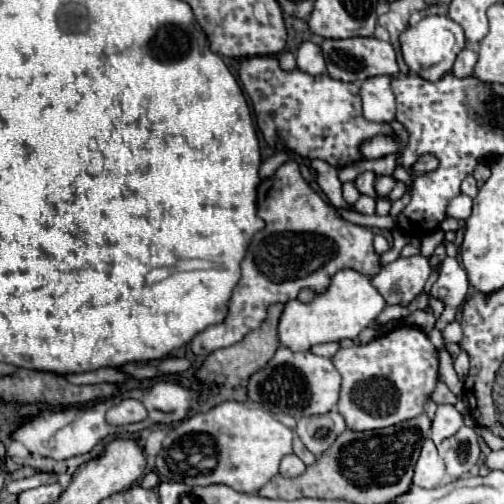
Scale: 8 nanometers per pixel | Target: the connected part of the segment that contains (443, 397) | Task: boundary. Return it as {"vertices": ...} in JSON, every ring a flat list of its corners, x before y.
{"vertices":[[443,382,437,384,437,388,435,388,433,394,435,394,435,402,437,402,437,404,445,404,445,402,447,402,447,404,455,404,455,400,457,400]]}

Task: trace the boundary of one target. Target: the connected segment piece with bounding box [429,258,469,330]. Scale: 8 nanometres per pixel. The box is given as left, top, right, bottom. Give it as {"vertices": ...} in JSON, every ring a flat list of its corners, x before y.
{"vertices":[[445,258,439,270,439,278,435,280,433,288,431,288,431,296,441,300,445,310,443,314,437,318,437,328,444,330,449,322,455,320,459,306,465,302,469,292,469,284,467,284,467,276,463,266,459,264,457,258]]}

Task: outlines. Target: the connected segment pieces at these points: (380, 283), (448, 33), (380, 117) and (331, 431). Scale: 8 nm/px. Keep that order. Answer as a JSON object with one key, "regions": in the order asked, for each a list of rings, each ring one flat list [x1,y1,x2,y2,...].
{"regions":[[[415,254,409,258,401,256,395,262,383,266,377,276,371,276,371,280,377,292,385,296,387,306,407,306,419,292,423,292,429,274,429,258]],[[423,16,415,26,409,26,401,34,401,52,405,64,413,74,425,80,439,80,447,72,451,72,451,66,463,48,465,48,463,28,449,16]],[[373,76,361,84,363,116,373,122,391,124,396,118,396,101,389,86,389,76]],[[331,410,321,416,301,418,295,428,307,450,311,450,315,456,321,456,345,430,347,430,345,420,337,410]]]}

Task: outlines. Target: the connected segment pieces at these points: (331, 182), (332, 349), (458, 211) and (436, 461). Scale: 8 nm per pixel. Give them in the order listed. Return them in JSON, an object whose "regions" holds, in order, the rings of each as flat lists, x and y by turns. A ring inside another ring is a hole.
{"regions":[[[314,159,310,162,310,167,317,172,317,184,335,208,353,208,341,196,341,182,337,178,337,168,321,159]],[[333,342,333,344,317,344,311,348,313,354,319,354,319,356,325,356,325,358,331,358,335,352,339,350,339,342]],[[459,194,449,202,447,216,453,216,457,220,465,220,471,214,471,206,473,206,473,200,469,196,465,196,465,194]],[[425,440,419,460,415,464,415,478,413,484,419,488,437,488,445,480,445,464,437,454,433,440]]]}

